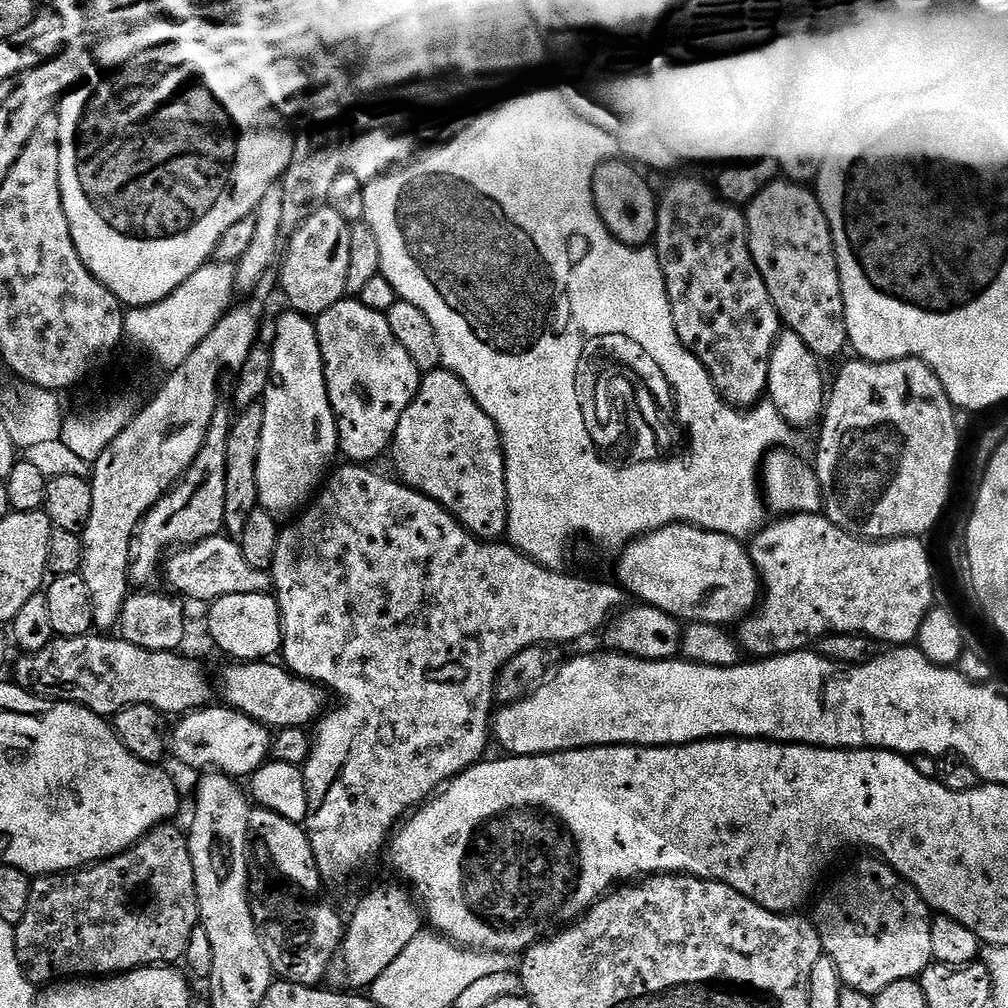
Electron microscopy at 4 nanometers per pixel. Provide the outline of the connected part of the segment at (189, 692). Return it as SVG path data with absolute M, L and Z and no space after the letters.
M89 634L87 636L66 636L63 638L54 638L50 642L50 646L46 646L46 650L41 652L34 652L31 654L21 655L20 661L16 664L16 676L14 676L15 683L20 687L28 689L28 691L34 693L36 696L42 697L44 700L61 700L67 704L80 704L86 710L90 710L94 714L103 716L105 718L115 718L123 708L129 708L135 704L141 704L142 706L150 706L154 710L163 712L165 717L168 718L180 718L185 714L197 711L202 708L207 708L213 703L212 700L212 688L214 692L214 684L208 681L208 676L204 673L204 668L196 660L187 660L186 657L180 656L179 651L175 652L151 652L150 650L142 650L142 646L134 646L130 642L126 642L123 638L115 638L108 634Z

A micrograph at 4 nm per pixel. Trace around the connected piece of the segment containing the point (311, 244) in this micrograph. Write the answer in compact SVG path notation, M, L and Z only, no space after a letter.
M339 218L331 219L317 223L282 262L284 270L280 274L280 284L284 287L284 296L292 303L291 311L301 316L323 317L345 299L348 290L353 229Z

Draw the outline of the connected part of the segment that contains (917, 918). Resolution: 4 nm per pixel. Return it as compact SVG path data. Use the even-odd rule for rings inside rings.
M883 858L860 860L849 872L844 872L828 888L828 893L816 904L814 923L820 935L823 955L838 966L843 987L862 990L862 994L875 998L890 982L915 980L933 963L930 950L930 930L934 919L920 891L899 876Z

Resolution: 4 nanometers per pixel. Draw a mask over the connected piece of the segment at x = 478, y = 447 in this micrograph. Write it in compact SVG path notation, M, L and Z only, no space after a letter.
M437 370L427 373L421 379L418 394L410 402L406 414L402 414L402 422L398 422L390 456L396 459L395 475L403 483L413 492L420 492L440 504L477 540L496 542L507 533L508 491L500 431L496 429L495 422L478 406L468 387L453 372Z

